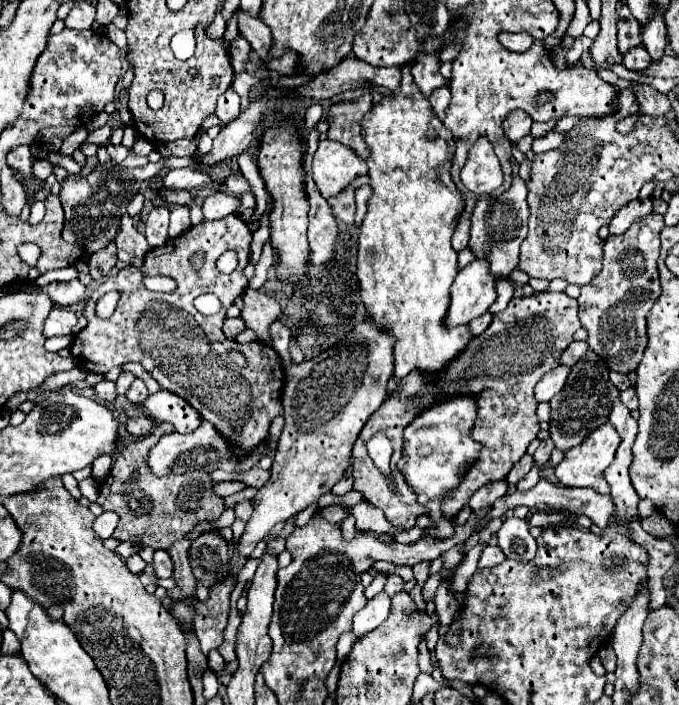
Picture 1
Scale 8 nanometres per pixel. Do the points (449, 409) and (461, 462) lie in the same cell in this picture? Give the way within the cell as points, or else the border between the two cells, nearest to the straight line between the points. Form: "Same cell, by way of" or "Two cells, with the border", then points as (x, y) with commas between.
Same cell, by way of (459, 458)

